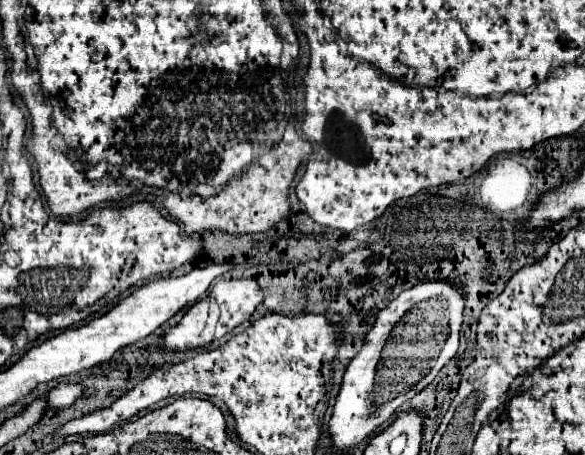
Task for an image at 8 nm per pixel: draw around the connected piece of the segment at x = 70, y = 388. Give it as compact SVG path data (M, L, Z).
M58 383L50 391L50 409L64 409L70 407L80 395L82 395L82 385L78 383Z

